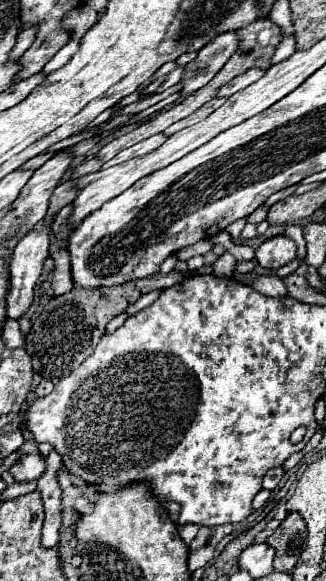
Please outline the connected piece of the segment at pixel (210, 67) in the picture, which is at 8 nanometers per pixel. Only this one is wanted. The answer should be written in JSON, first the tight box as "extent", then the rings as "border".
{"extent":[181,32,237,96],"border":[[[227,32],[221,34],[219,38],[215,38],[213,42],[209,42],[193,62],[189,62],[185,66],[185,74],[181,78],[181,94],[187,96],[191,92],[195,92],[197,88],[205,86],[221,68],[223,64],[231,58],[231,54],[237,50],[237,38],[235,32]]]}

